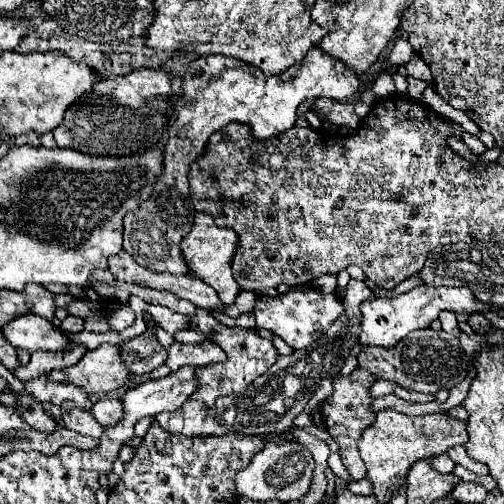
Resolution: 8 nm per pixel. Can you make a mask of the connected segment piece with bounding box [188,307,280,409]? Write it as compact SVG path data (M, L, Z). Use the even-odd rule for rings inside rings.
M202 307L196 309L194 315L190 315L188 329L196 329L202 335L206 335L206 339L214 341L216 345L222 345L222 351L228 355L226 361L198 367L196 373L194 373L196 381L198 381L198 389L192 393L190 399L202 401L208 409L214 407L214 403L216 403L218 397L232 395L232 393L242 393L256 377L260 377L262 373L266 373L274 365L274 361L280 357L280 353L276 351L274 343L270 339L262 339L256 329L226 327L220 321L216 321L214 315L208 309L202 309Z

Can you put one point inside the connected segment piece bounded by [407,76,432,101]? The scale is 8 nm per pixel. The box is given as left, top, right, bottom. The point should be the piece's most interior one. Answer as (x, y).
(415, 88)

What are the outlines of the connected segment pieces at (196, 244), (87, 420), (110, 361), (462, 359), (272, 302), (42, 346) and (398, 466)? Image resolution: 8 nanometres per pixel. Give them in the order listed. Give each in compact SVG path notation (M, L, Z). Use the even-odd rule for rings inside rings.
M196 213L192 231L188 233L186 239L182 239L180 249L182 249L182 255L184 255L190 271L194 275L198 275L204 283L214 287L214 291L218 293L218 297L224 305L232 305L236 295L240 293L240 285L234 279L234 271L232 271L232 259L238 249L238 235L232 229L216 227L208 213Z
M72 401L62 403L62 421L66 429L76 431L80 435L88 435L96 439L102 435L102 425L92 417L92 413L78 409Z
M102 343L94 351L88 351L76 365L66 367L66 369L58 369L58 371L50 371L50 373L46 373L46 377L48 377L48 381L74 383L78 387L84 387L88 393L110 393L110 391L124 385L124 381L128 379L128 369L120 361L118 347Z
M432 329L414 331L390 349L364 347L362 353L358 355L358 365L370 371L376 379L388 379L408 391L418 391L428 395L438 393L440 389L452 389L458 383L462 383L468 375L468 355L464 353L458 337L444 331L436 333Z
M316 289L310 291L288 291L278 297L264 297L254 307L258 329L270 329L278 337L282 337L294 349L306 349L314 341L318 341L330 325L342 315L342 299L334 293L324 295Z
M20 315L2 327L4 337L16 349L34 351L60 351L68 347L68 339L58 327L38 315Z
M382 409L380 413L376 413L376 421L362 433L358 449L368 467L366 475L374 483L374 495L380 503L388 503L394 497L394 493L400 487L404 487L404 479L416 461L432 455L442 455L450 447L464 445L466 441L466 421L458 421L450 417L446 411L424 417L408 417L392 409Z

